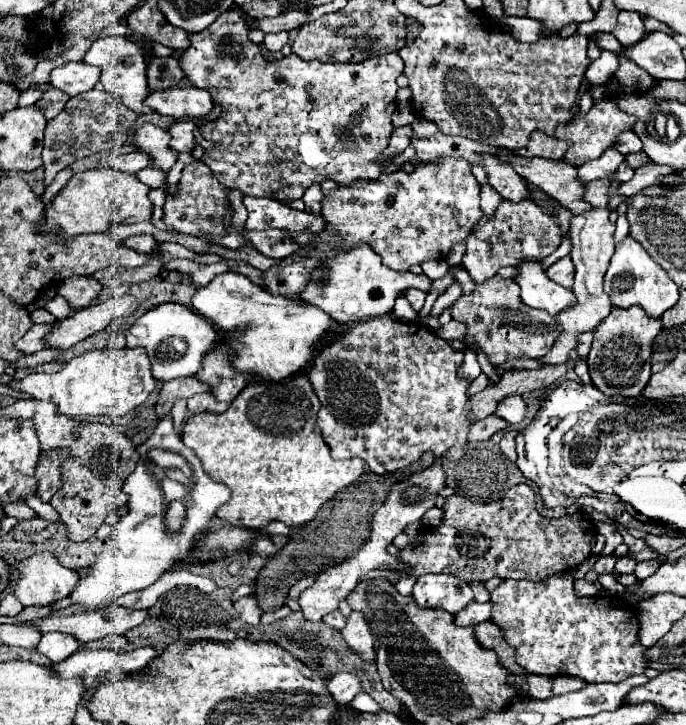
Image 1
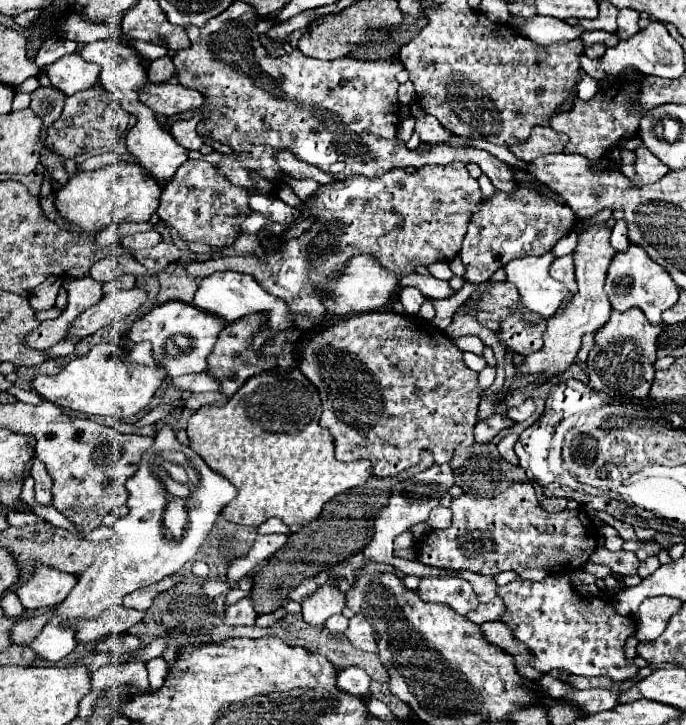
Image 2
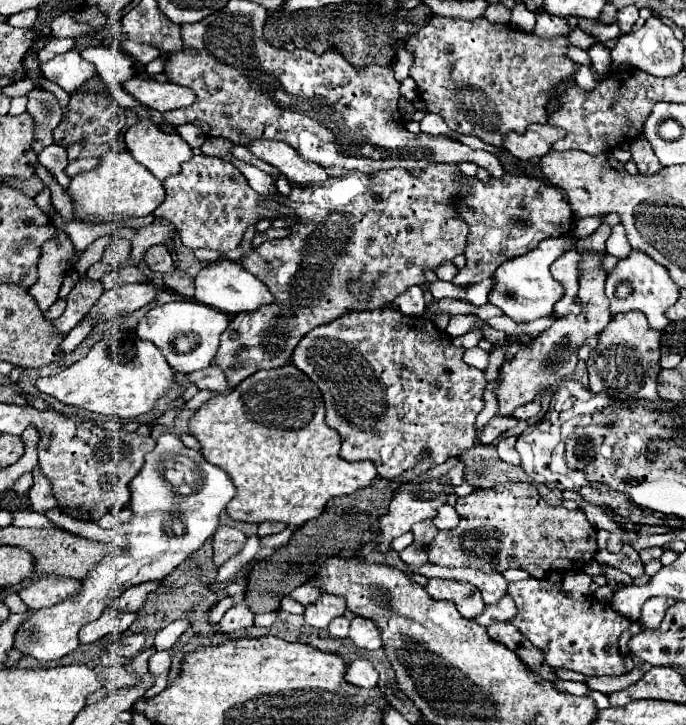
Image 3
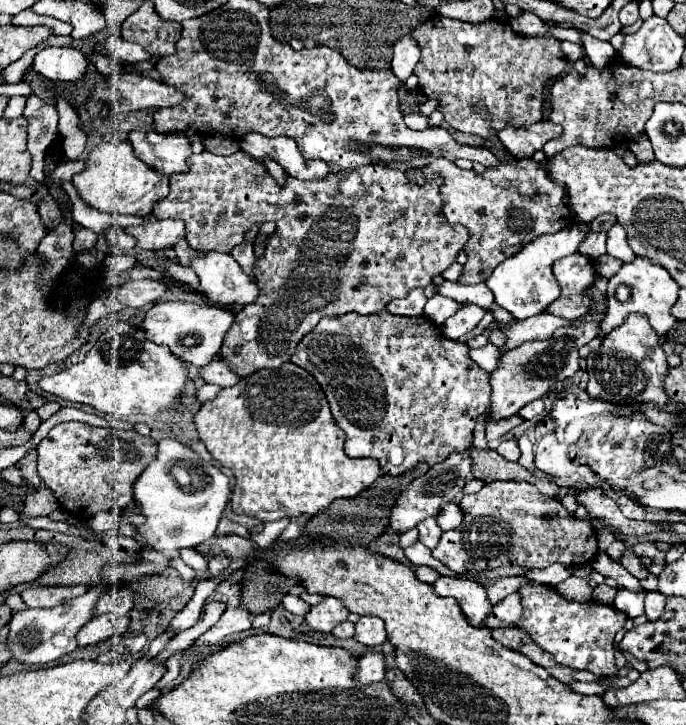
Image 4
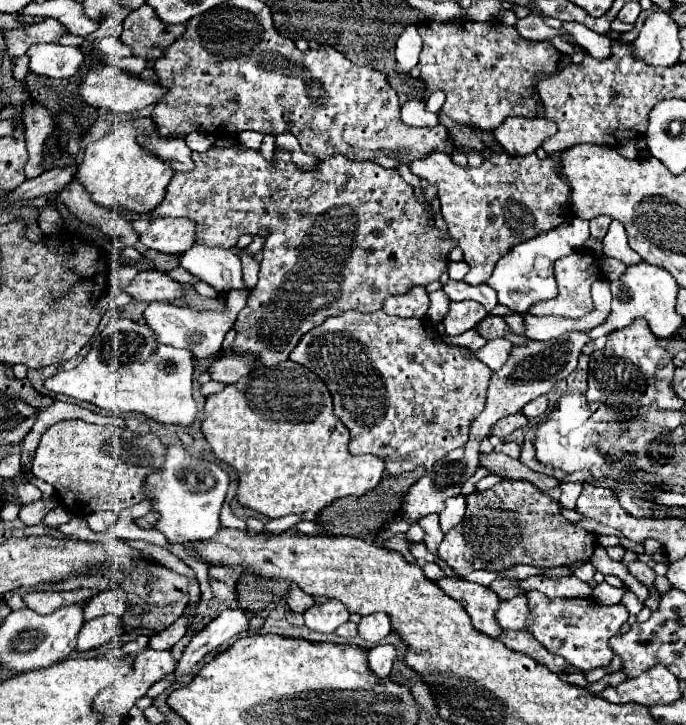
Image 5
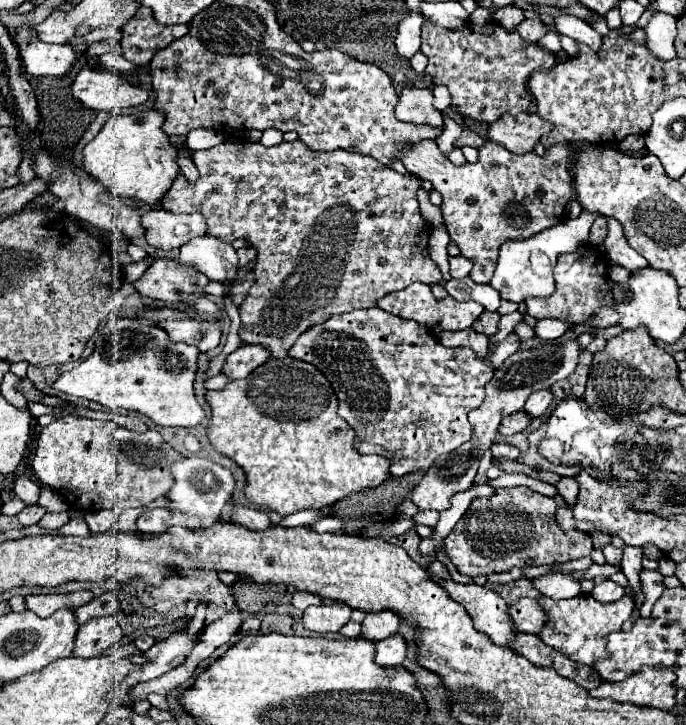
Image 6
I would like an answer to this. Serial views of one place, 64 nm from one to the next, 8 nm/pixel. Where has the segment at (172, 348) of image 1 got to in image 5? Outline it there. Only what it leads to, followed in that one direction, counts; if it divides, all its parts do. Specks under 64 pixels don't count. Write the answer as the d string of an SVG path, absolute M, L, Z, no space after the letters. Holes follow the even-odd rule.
M248 290L240 292L230 292L226 298L226 308L224 310L198 310L190 304L170 304L170 302L152 302L148 304L146 312L144 312L144 320L150 326L150 330L154 332L156 342L160 344L170 344L174 348L186 348L192 352L192 356L196 360L202 358L210 358L214 354L220 352L222 348L222 340L226 336L226 332L234 326L238 312L244 308L248 298Z

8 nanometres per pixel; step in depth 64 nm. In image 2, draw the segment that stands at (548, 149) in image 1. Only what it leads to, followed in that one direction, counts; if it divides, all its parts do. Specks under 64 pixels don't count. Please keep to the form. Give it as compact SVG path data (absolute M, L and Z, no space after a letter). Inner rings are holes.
M536 126L528 138L528 142L520 144L520 146L512 146L510 152L524 160L524 162L532 162L538 156L544 154L558 154L564 150L568 142L568 136L554 132L552 128L544 128L544 126Z

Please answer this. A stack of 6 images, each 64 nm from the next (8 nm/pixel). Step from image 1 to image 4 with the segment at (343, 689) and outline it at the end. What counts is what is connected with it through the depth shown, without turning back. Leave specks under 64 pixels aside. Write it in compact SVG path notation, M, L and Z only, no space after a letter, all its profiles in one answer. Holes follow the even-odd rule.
M366 652L358 658L358 668L354 672L354 678L362 684L374 684L384 678L384 658L378 652Z

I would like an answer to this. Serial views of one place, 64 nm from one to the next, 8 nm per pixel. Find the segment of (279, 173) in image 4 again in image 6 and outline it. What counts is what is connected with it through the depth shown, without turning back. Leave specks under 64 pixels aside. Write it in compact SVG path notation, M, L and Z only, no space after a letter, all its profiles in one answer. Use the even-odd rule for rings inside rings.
M269 128L268 130L262 132L260 143L266 147L279 144L283 141L283 135L284 134L282 132L273 128Z

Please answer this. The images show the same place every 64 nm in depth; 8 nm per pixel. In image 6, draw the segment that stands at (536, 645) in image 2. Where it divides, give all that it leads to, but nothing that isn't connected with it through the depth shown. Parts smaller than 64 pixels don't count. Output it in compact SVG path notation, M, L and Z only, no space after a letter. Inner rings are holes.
M582 594L582 596L570 598L570 600L558 600L558 602L550 600L546 596L540 596L538 604L546 614L546 622L538 634L540 640L544 640L544 644L562 652L564 656L568 656L570 660L574 660L582 666L594 666L598 660L608 658L606 636L612 632L618 632L620 626L634 612L634 608L632 608L634 602L630 596L624 596L622 600L618 600L614 604L602 604L602 602L594 600L590 594Z

